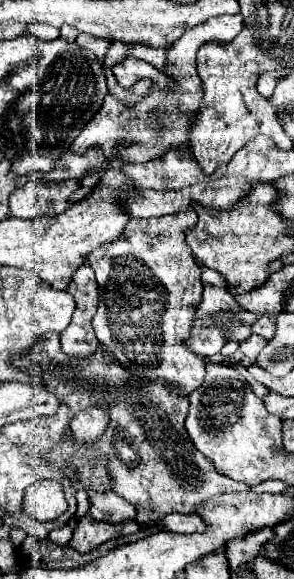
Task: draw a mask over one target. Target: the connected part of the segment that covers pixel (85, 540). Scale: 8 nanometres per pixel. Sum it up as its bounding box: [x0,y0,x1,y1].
[68,515,140,553]

